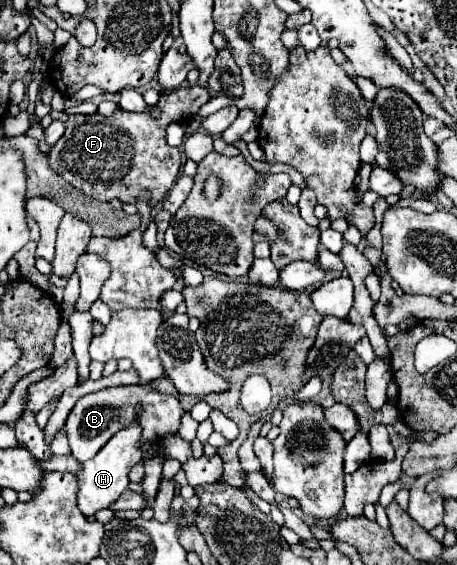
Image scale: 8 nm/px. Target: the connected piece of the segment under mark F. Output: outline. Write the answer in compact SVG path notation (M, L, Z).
M201 85L179 87L161 95L161 117L153 119L149 113L127 113L117 109L115 115L69 115L67 131L51 147L49 163L77 189L99 201L121 199L123 203L137 203L141 191L149 191L151 209L165 199L180 174L181 153L177 147L165 143L165 129L169 123L187 123L209 101L209 91Z

